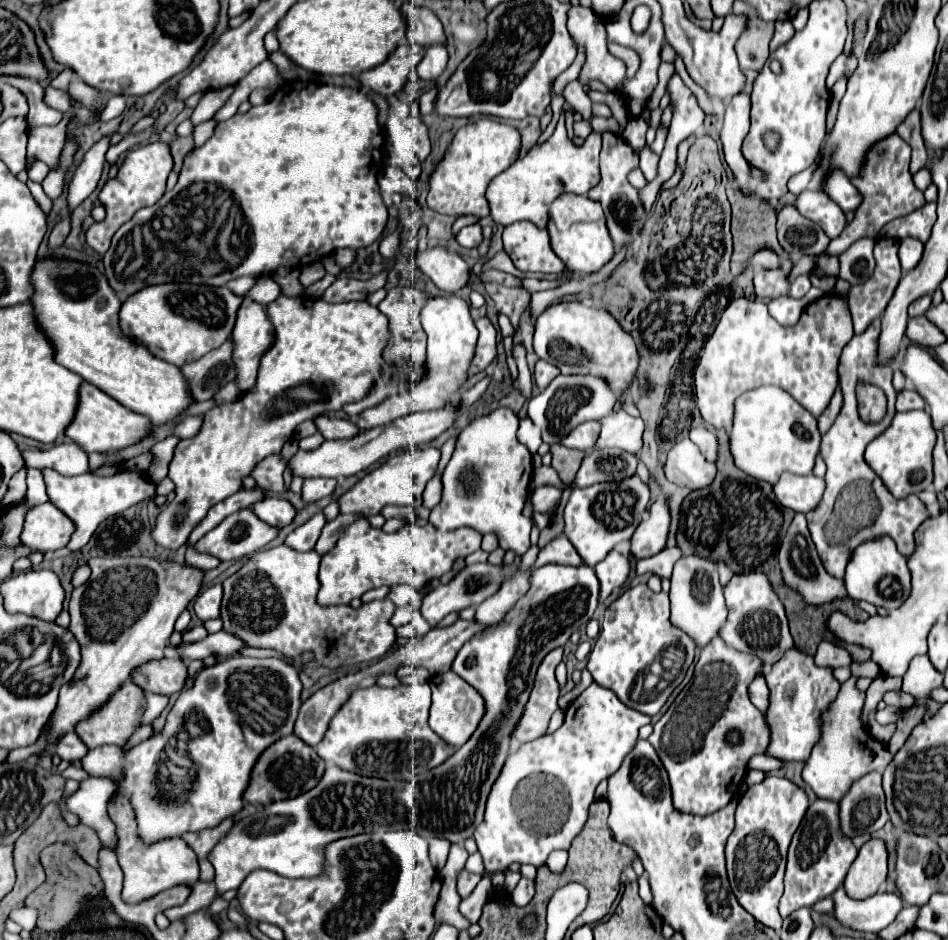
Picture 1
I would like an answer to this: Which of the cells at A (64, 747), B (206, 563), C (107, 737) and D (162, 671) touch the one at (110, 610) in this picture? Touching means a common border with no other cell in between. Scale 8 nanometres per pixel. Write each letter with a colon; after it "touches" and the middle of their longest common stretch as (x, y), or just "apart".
A: touches (59, 736)
B: touches (195, 567)
C: touches (100, 705)
D: touches (143, 663)

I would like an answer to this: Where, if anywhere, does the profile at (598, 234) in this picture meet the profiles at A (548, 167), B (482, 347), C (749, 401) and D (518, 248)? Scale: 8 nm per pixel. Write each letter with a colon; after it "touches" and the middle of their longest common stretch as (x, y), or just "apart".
A: touches (555, 198)
B: apart
C: apart
D: touches (552, 249)

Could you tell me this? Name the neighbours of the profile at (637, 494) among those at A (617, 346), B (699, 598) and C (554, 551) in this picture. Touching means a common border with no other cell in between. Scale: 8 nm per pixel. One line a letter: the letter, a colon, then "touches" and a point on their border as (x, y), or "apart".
A: apart
B: apart
C: touches (574, 548)

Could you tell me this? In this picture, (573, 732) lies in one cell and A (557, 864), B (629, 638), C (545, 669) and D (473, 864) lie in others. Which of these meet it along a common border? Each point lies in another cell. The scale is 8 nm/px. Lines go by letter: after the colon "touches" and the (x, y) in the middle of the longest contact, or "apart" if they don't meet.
A: touches (552, 851)
B: touches (620, 699)
C: touches (532, 739)
D: touches (482, 861)

